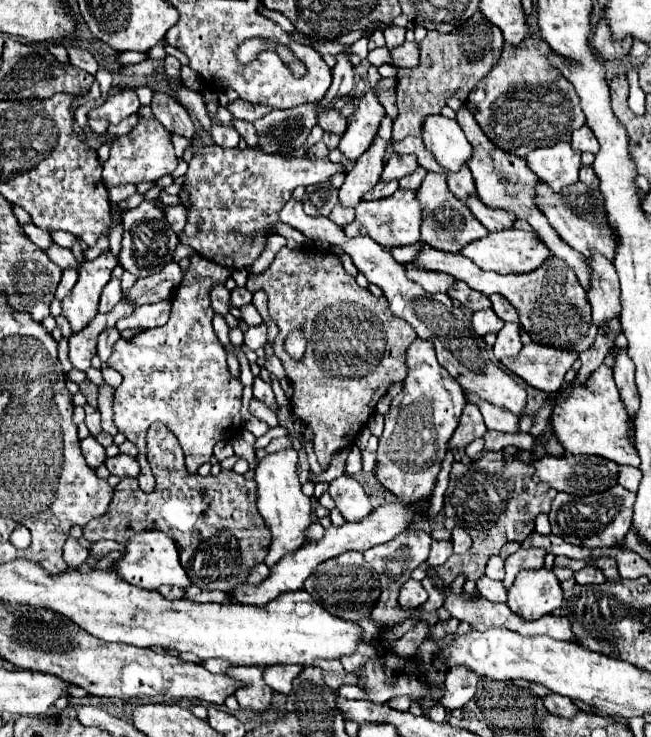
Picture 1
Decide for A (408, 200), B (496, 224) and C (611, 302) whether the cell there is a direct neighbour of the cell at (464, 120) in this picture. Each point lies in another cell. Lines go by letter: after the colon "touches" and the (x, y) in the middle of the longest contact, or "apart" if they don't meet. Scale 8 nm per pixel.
A: apart
B: touches (493, 208)
C: touches (592, 274)

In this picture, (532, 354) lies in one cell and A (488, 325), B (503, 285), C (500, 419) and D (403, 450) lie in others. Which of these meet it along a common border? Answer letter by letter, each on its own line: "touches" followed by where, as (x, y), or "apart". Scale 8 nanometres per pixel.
A: apart
B: touches (556, 347)
C: apart
D: apart

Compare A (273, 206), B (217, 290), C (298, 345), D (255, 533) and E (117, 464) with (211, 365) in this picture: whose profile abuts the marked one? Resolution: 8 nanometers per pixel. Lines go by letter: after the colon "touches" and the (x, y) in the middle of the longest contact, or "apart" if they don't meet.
A: touches (214, 262)
B: touches (209, 294)
C: apart
D: touches (177, 441)
E: touches (139, 467)

